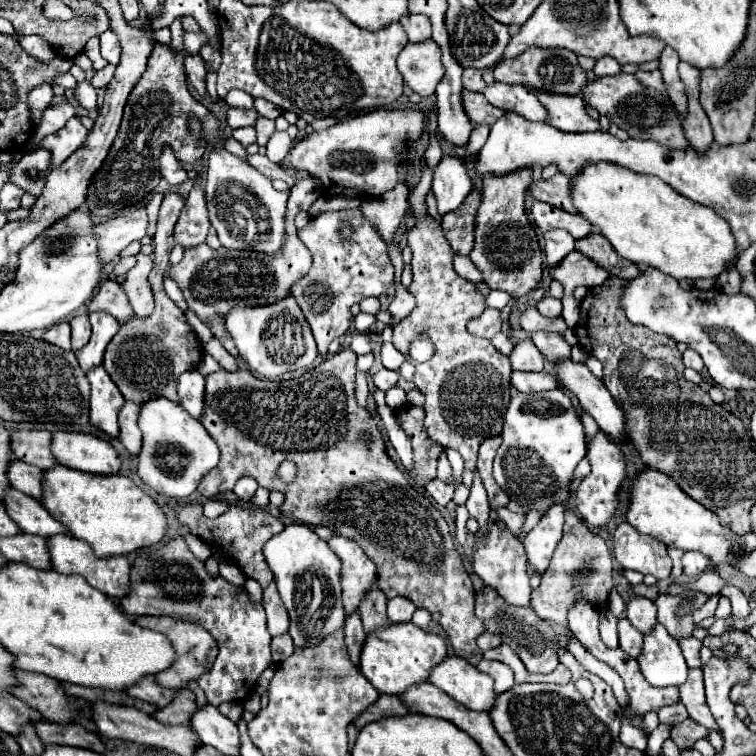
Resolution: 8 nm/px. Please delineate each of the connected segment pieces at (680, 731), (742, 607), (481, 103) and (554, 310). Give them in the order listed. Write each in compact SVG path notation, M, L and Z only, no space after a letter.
M686 719L686 721L672 727L672 741L682 741L680 743L682 749L690 749L692 741L700 741L700 739L706 739L706 737L708 737L708 729L700 727L692 719Z
M724 585L724 587L720 589L720 595L728 597L728 599L732 601L732 615L736 615L736 617L748 617L748 613L750 613L748 599L744 597L744 593L742 593L738 587Z
M464 91L464 109L468 111L470 121L486 123L486 125L496 123L504 115L504 111L494 107L494 105L490 105L484 95L472 93L472 91Z
M544 297L542 301L536 303L536 309L544 315L544 317L560 317L562 313L562 303L554 297Z

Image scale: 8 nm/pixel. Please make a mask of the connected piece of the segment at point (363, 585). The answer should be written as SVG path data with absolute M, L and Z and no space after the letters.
M332 535L328 545L342 559L342 575L344 575L342 603L344 603L344 613L348 617L358 609L360 601L376 583L378 569L368 559L368 555L360 551L358 543L352 543L352 539L344 539L342 535Z

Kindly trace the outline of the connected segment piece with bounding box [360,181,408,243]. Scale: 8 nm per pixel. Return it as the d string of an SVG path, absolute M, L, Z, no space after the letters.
M400 181L392 191L386 191L376 199L366 199L360 209L364 211L364 215L368 215L368 219L372 219L372 223L388 243L398 231L398 225L408 209L408 185Z

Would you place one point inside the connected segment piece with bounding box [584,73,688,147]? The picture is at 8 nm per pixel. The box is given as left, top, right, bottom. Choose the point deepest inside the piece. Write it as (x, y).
(644, 113)

